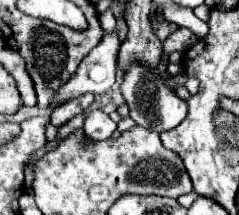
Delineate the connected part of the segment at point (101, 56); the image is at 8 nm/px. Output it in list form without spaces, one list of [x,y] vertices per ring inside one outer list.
[[[115,33],[105,35],[103,41],[81,61],[81,67],[73,73],[73,79],[59,87],[57,95],[49,109],[67,103],[69,99],[77,99],[77,95],[85,93],[105,93],[115,83],[115,67],[117,67],[119,39]]]

